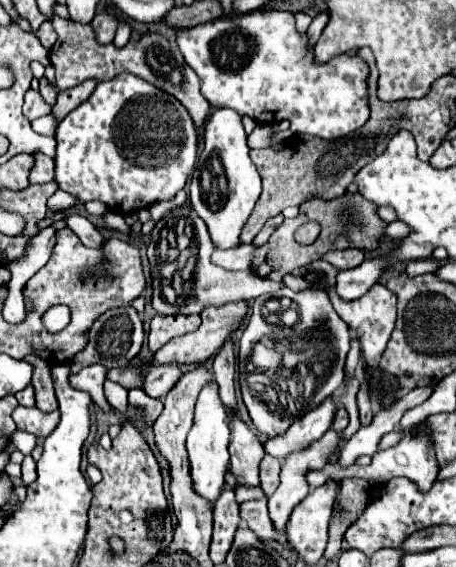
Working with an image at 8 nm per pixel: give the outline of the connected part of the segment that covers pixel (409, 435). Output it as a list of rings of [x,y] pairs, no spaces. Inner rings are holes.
[[[404,429],[404,439],[396,445],[396,447],[392,447],[392,449],[386,449],[386,451],[378,451],[378,453],[374,453],[374,457],[372,457],[372,463],[368,465],[368,467],[360,467],[360,465],[350,465],[348,469],[342,469],[342,467],[338,467],[338,465],[334,465],[334,463],[328,463],[324,469],[320,469],[320,471],[316,471],[316,469],[310,469],[310,471],[306,471],[306,481],[308,481],[308,485],[310,485],[310,489],[316,489],[316,487],[320,487],[320,485],[324,485],[330,477],[334,477],[334,479],[344,479],[344,477],[362,477],[364,481],[370,481],[370,479],[384,479],[384,481],[388,481],[388,479],[392,479],[393,477],[408,477],[408,479],[412,479],[420,489],[430,489],[430,485],[436,481],[436,475],[438,475],[438,463],[436,463],[436,459],[434,459],[434,453],[430,451],[430,445],[426,445],[428,441],[426,441],[426,437],[418,437],[416,435],[418,433],[418,429]]]

